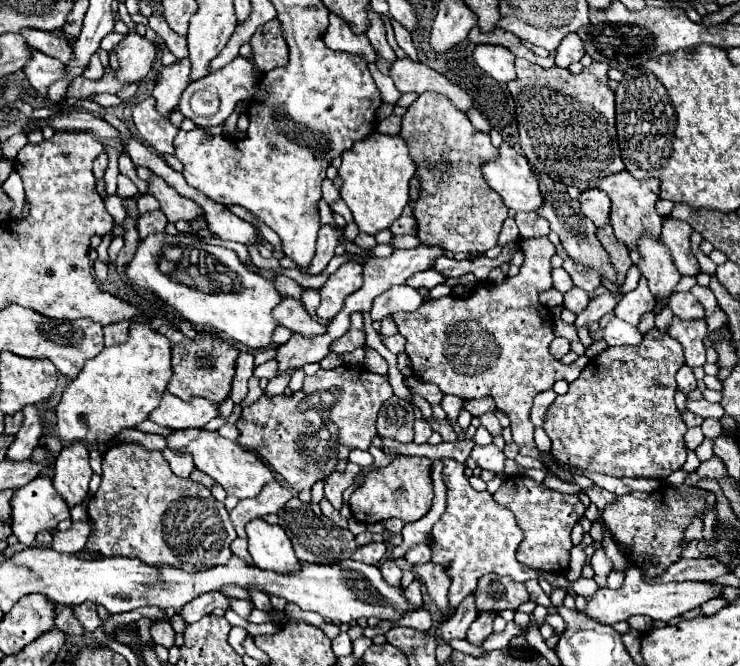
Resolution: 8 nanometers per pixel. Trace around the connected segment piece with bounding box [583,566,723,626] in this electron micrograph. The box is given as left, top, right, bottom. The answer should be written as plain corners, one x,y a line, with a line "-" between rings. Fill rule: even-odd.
627,568
627,576
625,582
619,590
611,590
611,588
601,588
593,594
593,598
587,602
585,606
585,616
589,620
595,620
599,624
617,624
627,620
633,614
645,614
653,620
663,620
663,622
671,622
673,618
697,610
703,602
717,598
717,592
721,592
723,586
717,584
709,584
709,582
669,582
669,584
655,584
655,586
647,586
643,580
643,574
639,572
639,568

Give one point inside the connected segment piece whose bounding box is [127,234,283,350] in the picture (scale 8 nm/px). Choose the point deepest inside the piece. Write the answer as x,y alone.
207,285

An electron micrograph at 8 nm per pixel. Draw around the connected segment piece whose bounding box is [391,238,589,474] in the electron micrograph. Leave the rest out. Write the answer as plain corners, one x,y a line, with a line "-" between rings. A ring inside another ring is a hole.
537,238
537,240
529,240
529,242
521,240
521,250
525,254
525,262
523,262
517,276
507,278
501,284
483,282
473,292
465,294
463,298
461,296
445,296
445,298
437,298
437,300
425,300
419,310
397,312
391,318
397,324
399,334
407,340
405,352
411,360
413,370
415,370
413,374
419,380
435,382
443,394
453,394
453,396
459,396
463,400
491,396
495,400
497,408
509,416
512,439
519,444
523,456
537,458
545,466
549,462
553,462
555,466
559,466
563,470
579,474
577,468
567,468
563,464
557,464
557,460
551,454
539,452
539,448
535,446
535,440
533,440
533,424
529,420
529,412
533,406
533,398
539,392
551,390
557,380
567,380
567,382
577,380
581,370
587,366
589,358
582,355
570,365
565,365
551,356
549,344
555,338
553,320
549,316
549,310
539,304
537,296
541,290
553,288
551,262
549,260
555,254
555,246
547,238

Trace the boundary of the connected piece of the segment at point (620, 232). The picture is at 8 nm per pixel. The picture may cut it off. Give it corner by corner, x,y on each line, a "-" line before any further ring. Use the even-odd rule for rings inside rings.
627,170
619,174
605,176
597,184
599,190
609,194
611,200
611,212
609,212
609,222
613,226
613,232
619,242
623,242
629,248
637,248
637,240
645,234
651,232
653,236
661,234
661,216
655,210
655,202
659,200
659,180
647,178
647,180
637,180
631,176

